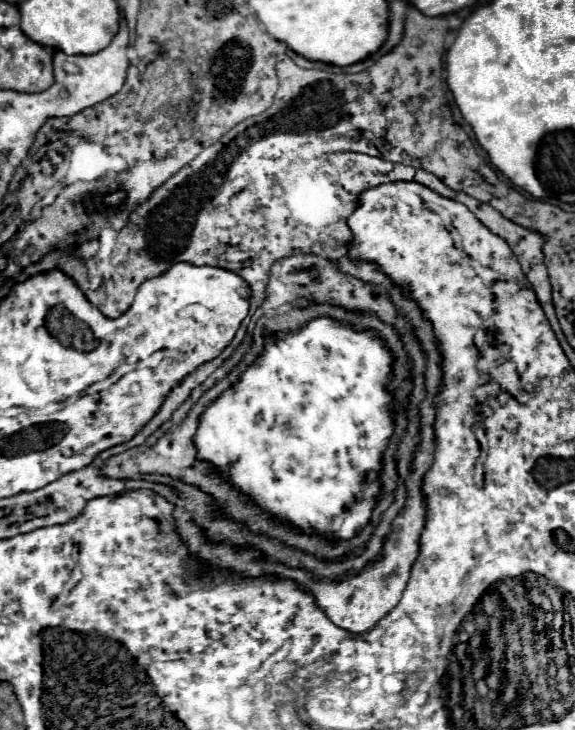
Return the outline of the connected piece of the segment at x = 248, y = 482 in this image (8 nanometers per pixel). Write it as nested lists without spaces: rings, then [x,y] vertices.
[[[334,319],[310,321],[298,333],[288,333],[282,339],[266,335],[260,359],[246,369],[238,385],[224,391],[202,413],[194,435],[198,457],[226,473],[234,487],[250,495],[264,511],[308,533],[322,531],[334,539],[350,539],[372,515],[380,487],[380,459],[394,429],[390,393],[384,389],[390,365],[392,353],[374,333],[356,333],[350,325]]]

